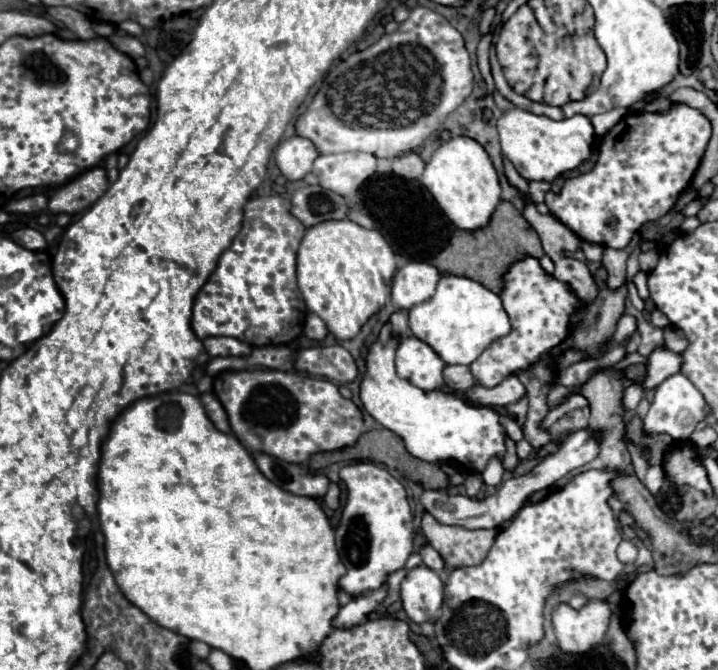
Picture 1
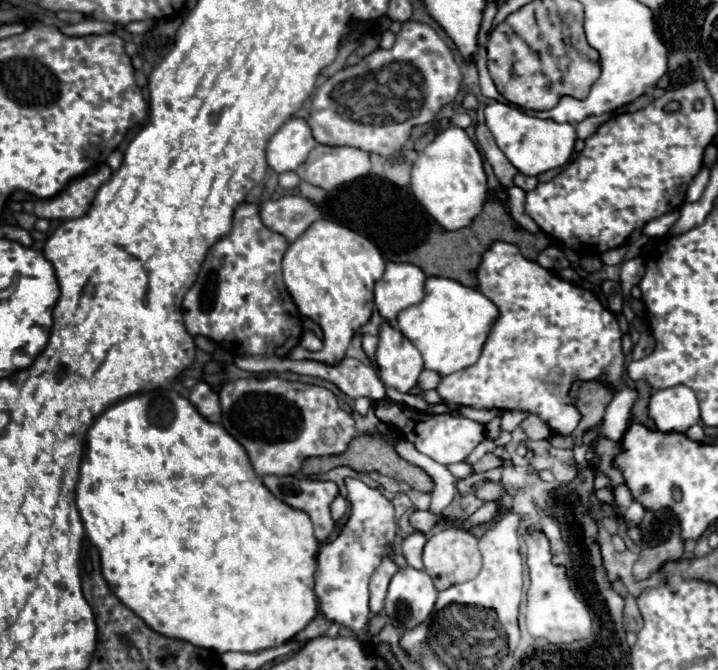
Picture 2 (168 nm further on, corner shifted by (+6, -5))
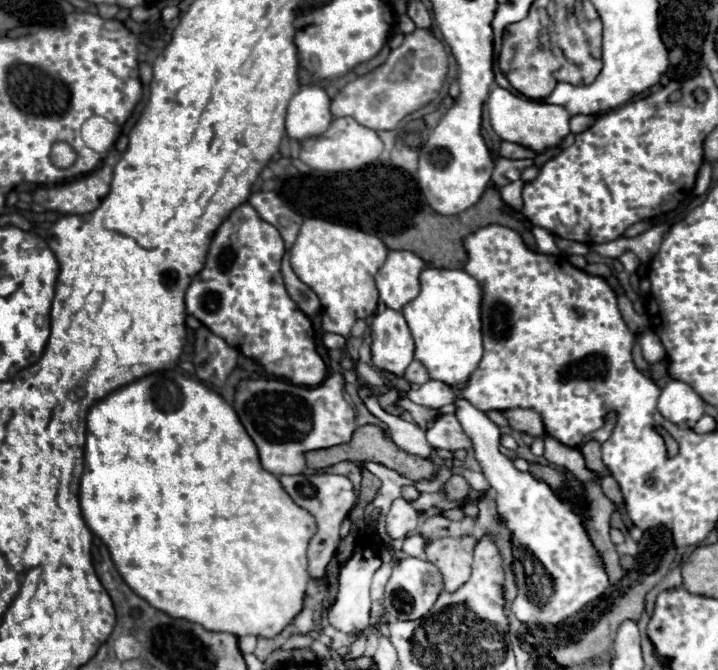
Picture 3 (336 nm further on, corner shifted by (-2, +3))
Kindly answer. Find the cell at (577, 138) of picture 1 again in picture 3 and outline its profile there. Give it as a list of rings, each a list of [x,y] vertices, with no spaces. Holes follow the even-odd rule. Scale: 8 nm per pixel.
[[[496,86],[490,92],[486,104],[488,104],[490,124],[492,124],[494,132],[502,140],[520,144],[524,148],[530,148],[536,154],[542,154],[542,152],[552,150],[552,148],[558,148],[562,144],[562,140],[570,134],[570,114],[560,106],[520,98],[520,96],[514,96],[512,92],[508,92],[508,90],[500,88],[500,86]]]

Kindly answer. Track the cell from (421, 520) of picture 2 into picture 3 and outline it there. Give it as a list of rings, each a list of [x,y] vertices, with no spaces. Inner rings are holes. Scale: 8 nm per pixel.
[[[398,498],[386,518],[386,530],[392,540],[404,538],[408,532],[412,532],[420,522],[420,512],[412,508],[412,504],[406,498]]]

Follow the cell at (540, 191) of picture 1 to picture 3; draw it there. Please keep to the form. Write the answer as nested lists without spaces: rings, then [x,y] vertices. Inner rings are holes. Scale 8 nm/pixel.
[[[498,158],[496,160],[496,168],[492,174],[492,182],[496,184],[496,188],[506,186],[508,182],[514,182],[520,178],[522,170],[532,166],[534,160],[508,160],[508,158]]]

